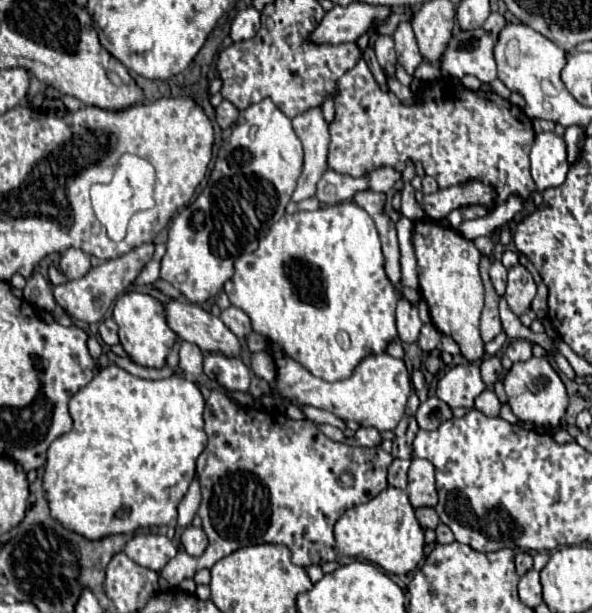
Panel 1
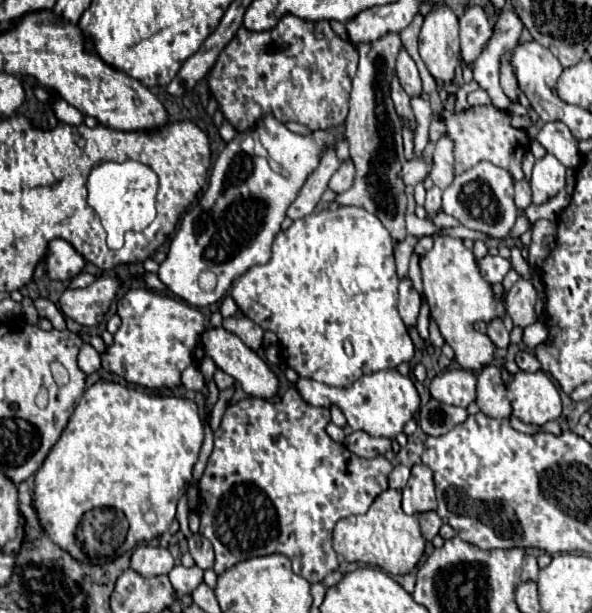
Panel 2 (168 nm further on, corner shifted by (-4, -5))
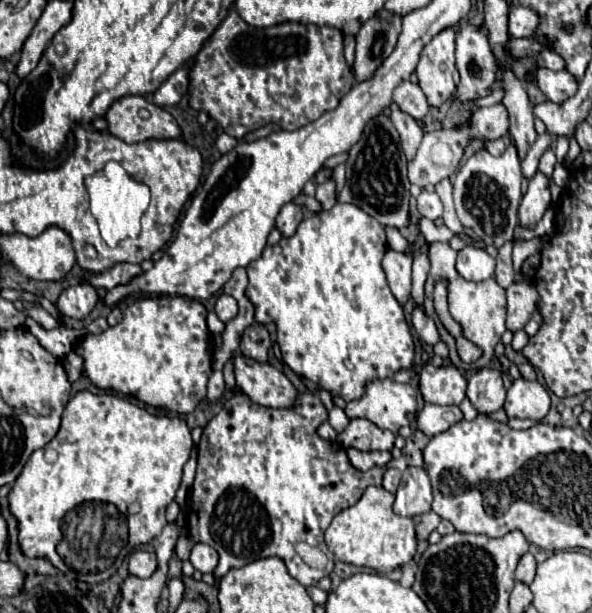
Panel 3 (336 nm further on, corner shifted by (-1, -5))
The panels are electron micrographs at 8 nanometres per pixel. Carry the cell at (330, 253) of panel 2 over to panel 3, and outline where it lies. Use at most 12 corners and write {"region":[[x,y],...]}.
{"region":[[337,203],[247,265],[283,361],[345,401],[413,365],[385,227]]}

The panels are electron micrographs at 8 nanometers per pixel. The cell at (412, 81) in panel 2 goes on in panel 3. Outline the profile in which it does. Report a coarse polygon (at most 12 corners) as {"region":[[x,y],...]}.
{"region":[[409,79],[395,87],[393,101],[417,121],[429,111],[427,97]]}

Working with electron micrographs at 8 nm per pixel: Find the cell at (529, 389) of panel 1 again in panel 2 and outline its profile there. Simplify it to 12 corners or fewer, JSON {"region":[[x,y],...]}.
{"region":[[518,371],[508,385],[512,415],[554,421],[560,393],[544,371]]}

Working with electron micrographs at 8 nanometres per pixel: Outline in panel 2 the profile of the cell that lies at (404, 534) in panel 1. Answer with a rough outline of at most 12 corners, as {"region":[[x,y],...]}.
{"region":[[386,489],[340,519],[334,551],[390,575],[410,573],[426,541]]}

